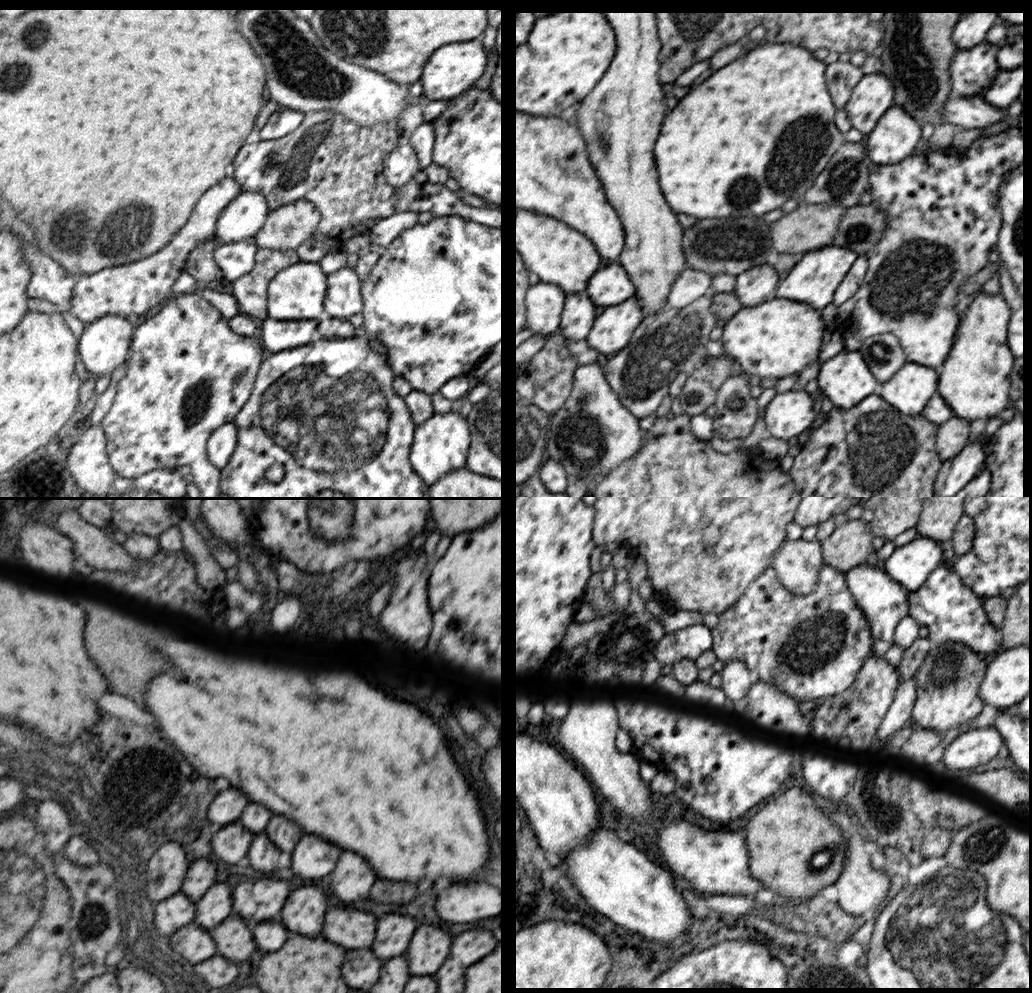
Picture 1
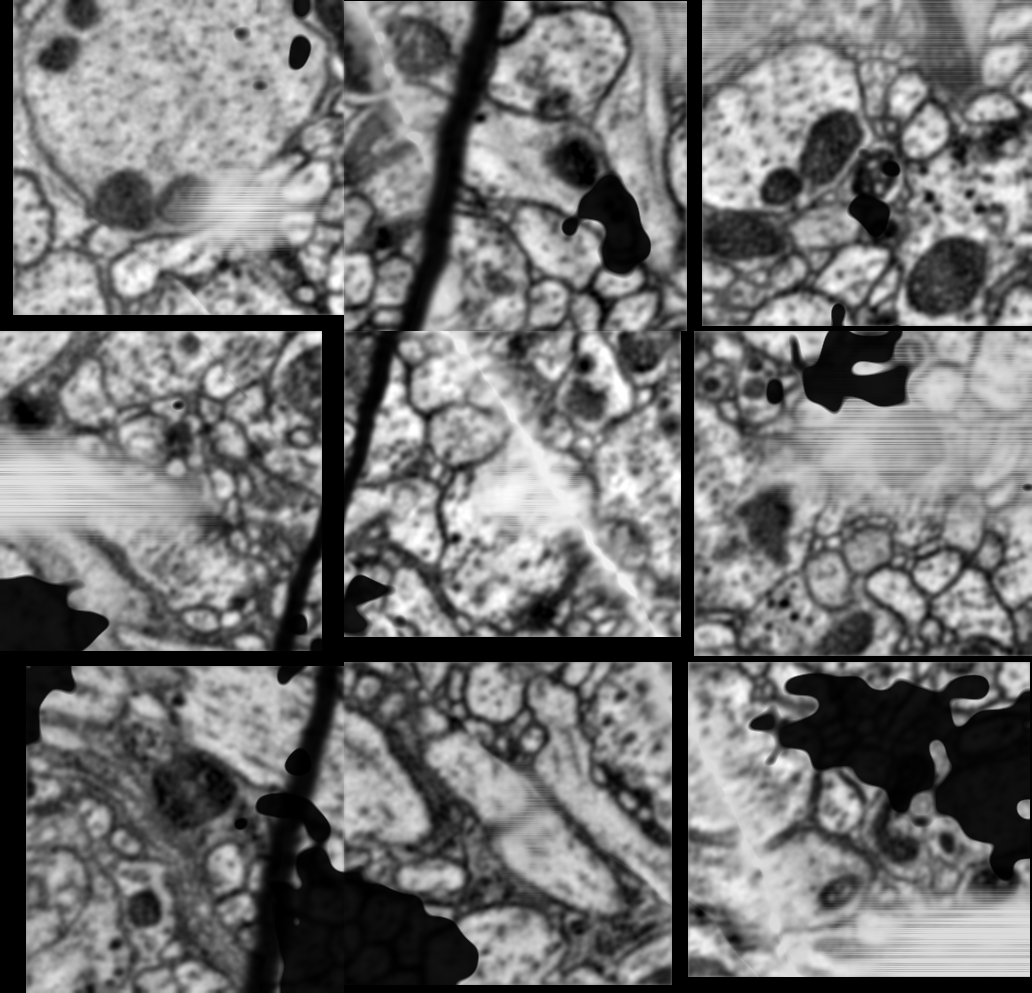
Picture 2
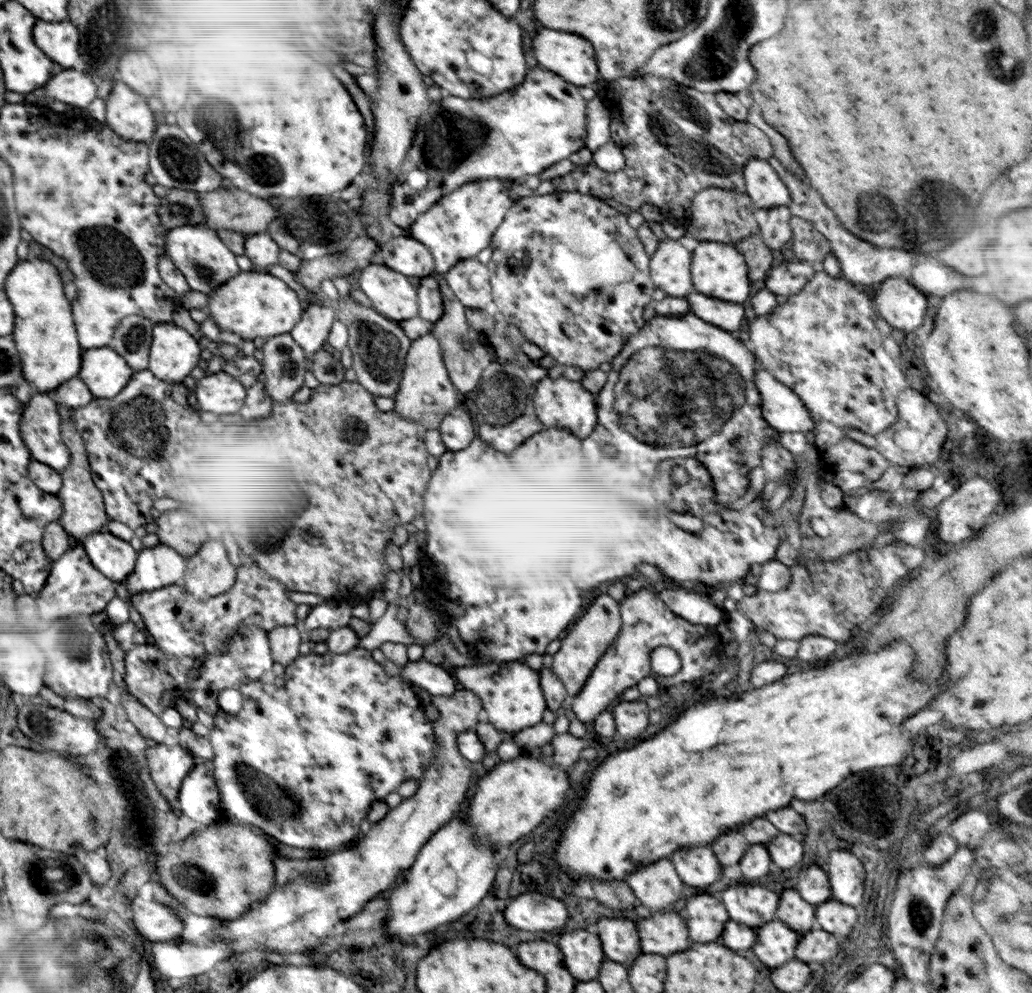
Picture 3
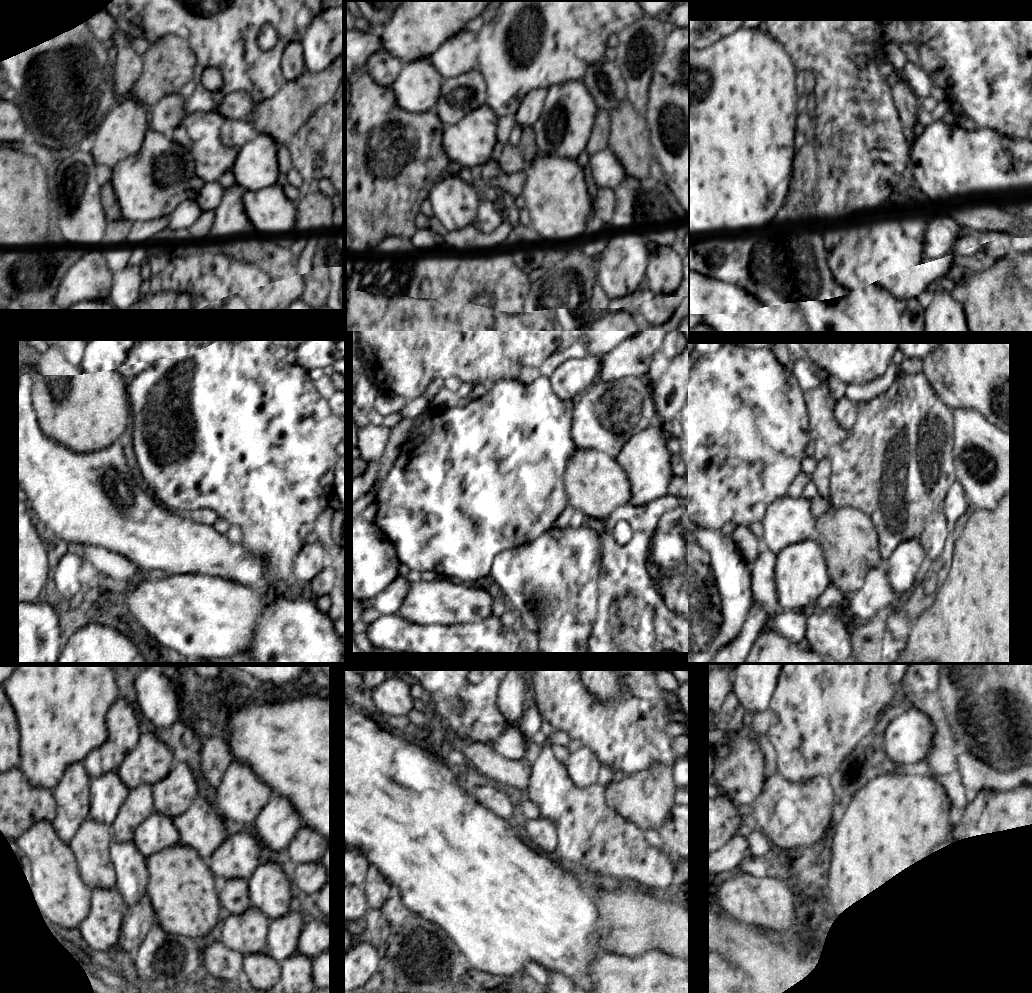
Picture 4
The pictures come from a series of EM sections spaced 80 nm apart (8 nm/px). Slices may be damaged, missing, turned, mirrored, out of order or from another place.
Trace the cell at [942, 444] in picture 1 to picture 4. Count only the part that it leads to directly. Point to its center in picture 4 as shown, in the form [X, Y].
[295, 103]

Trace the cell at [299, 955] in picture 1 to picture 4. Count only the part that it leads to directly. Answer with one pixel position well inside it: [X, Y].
[181, 892]

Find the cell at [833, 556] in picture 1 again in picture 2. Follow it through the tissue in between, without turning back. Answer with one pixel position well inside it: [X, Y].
[871, 548]

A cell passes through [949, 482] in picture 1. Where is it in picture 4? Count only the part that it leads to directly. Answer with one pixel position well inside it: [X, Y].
[328, 36]

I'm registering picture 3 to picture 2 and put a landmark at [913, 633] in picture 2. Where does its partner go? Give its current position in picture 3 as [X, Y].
[134, 617]

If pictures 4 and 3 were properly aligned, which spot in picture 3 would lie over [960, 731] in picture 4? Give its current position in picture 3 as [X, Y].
[919, 249]

